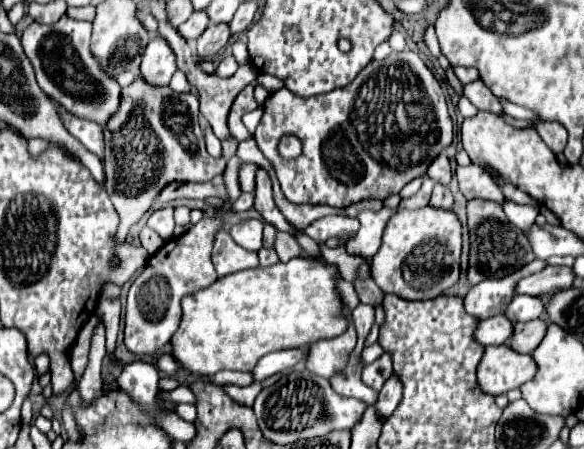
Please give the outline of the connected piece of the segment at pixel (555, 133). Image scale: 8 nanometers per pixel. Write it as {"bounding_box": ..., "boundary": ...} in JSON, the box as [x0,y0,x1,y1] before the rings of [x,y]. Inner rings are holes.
{"bounding_box":[537,121,567,155],"boundary":[[[539,121],[537,123],[537,133],[541,135],[541,139],[547,143],[547,147],[555,155],[563,153],[565,145],[567,145],[567,129],[561,123],[555,123],[555,121]]]}

